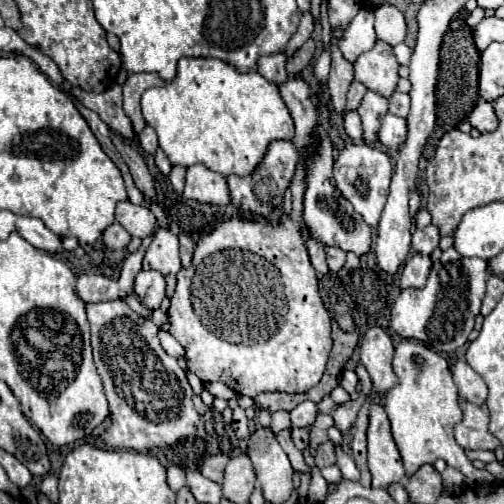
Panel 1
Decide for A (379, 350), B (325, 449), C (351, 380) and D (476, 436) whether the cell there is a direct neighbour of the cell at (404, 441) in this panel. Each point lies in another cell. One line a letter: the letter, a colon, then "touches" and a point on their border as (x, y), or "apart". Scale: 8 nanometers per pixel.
A: touches (393, 372)
B: apart
C: apart
D: touches (455, 425)

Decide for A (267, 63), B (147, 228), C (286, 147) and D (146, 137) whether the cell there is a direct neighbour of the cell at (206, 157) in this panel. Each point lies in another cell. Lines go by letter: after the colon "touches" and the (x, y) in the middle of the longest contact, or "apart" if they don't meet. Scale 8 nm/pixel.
A: touches (267, 78)
B: apart
C: touches (261, 159)
D: touches (155, 132)

